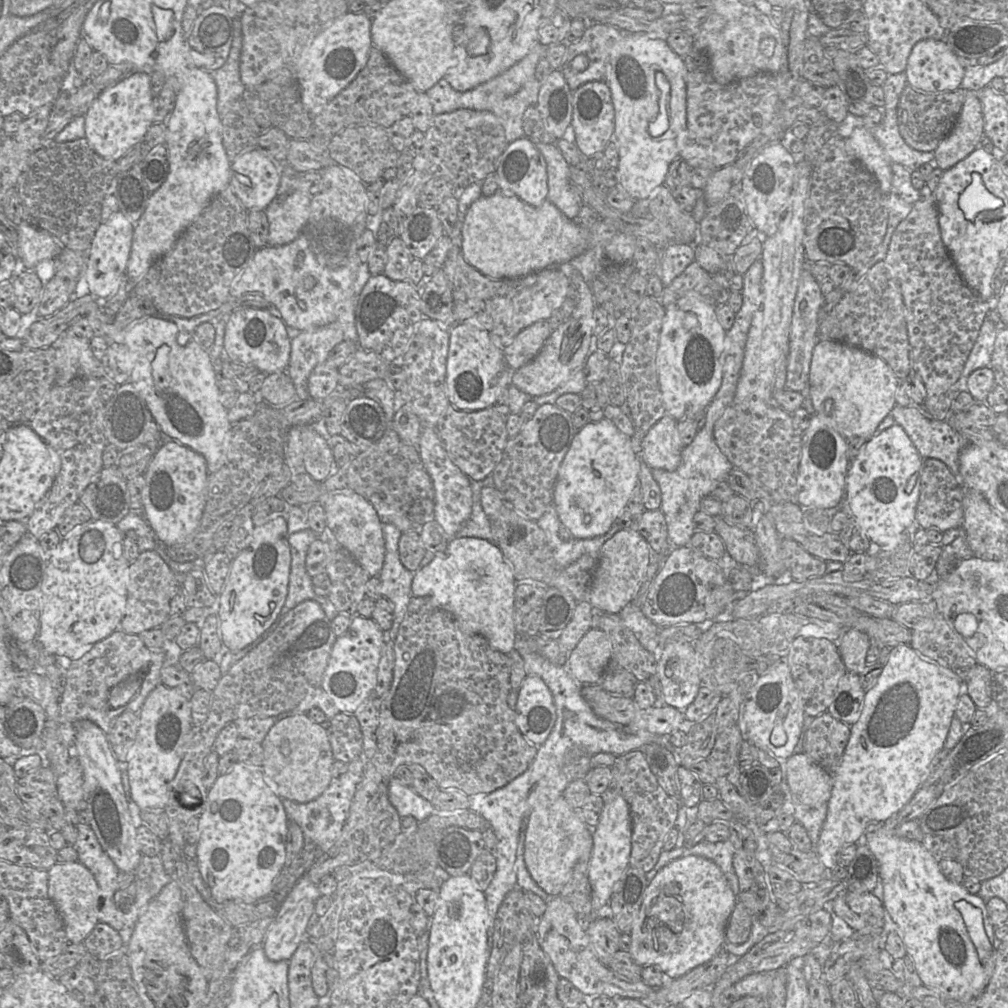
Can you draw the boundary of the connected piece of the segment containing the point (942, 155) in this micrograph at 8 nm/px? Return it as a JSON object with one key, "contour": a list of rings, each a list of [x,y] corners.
{"contour":[[[966,92],[963,108],[953,129],[934,151],[934,165],[943,171],[950,169],[980,147],[985,136],[983,107],[977,92]]]}

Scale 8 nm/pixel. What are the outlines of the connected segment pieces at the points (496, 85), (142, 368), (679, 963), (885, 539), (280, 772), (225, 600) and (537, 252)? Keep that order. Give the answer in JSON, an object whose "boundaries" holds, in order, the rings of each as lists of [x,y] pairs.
{"boundaries":[[[[537,42],[522,60],[508,70],[465,92],[454,90],[444,78],[440,79],[426,91],[432,104],[433,113],[438,115],[458,109],[488,111],[501,122],[508,143],[524,137],[522,118],[525,110],[530,106],[535,106],[538,100],[541,84],[536,79],[535,71],[538,61],[543,57],[545,48]]],[[[142,317],[124,330],[116,328],[113,322],[102,324],[95,333],[105,338],[108,345],[120,343],[127,348],[131,362],[129,381],[144,399],[163,437],[201,454],[208,474],[215,473],[224,463],[232,424],[219,401],[220,390],[209,351],[191,337],[185,345],[180,345],[178,334],[175,323],[156,317]]],[[[695,855],[676,859],[649,882],[631,929],[629,953],[639,966],[657,966],[667,980],[678,979],[712,960],[722,949],[726,926],[737,903],[720,868]]],[[[897,423],[880,433],[875,433],[851,461],[845,487],[847,513],[857,521],[876,549],[894,549],[908,527],[915,521],[916,507],[920,497],[922,467],[922,457],[903,427]]],[[[307,714],[286,717],[275,723],[261,743],[261,769],[268,785],[280,798],[307,803],[319,797],[329,786],[335,761],[325,725],[312,721]]],[[[277,517],[252,528],[251,542],[230,564],[224,588],[219,596],[219,632],[230,651],[251,645],[276,620],[288,594],[291,550],[287,521]]],[[[496,192],[492,196],[481,196],[478,200],[471,204],[467,210],[464,222],[462,224],[461,236],[459,240],[456,240],[456,244],[459,246],[464,259],[479,272],[491,279],[513,279],[525,276],[532,272],[536,272],[546,268],[557,267],[562,263],[570,262],[571,259],[583,253],[586,249],[593,246],[604,246],[616,233],[616,228],[612,223],[605,222],[599,219],[592,227],[585,229],[581,227],[576,221],[569,220],[562,212],[547,199],[539,207],[533,207],[520,200],[511,192]]]]}

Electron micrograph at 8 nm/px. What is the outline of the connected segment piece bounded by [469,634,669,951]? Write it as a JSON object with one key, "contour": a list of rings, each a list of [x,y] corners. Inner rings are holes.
{"contour":[[[517,634],[514,649],[522,656],[527,675],[540,677],[551,691],[556,707],[557,721],[545,742],[537,746],[536,756],[524,773],[491,793],[477,793],[469,796],[469,809],[484,817],[497,837],[497,844],[491,850],[496,857],[497,867],[491,883],[485,890],[489,918],[487,934],[489,951],[499,907],[505,896],[517,887],[516,853],[521,822],[524,817],[529,817],[536,805],[548,805],[563,796],[564,790],[569,784],[569,780],[563,772],[565,762],[570,761],[569,754],[579,754],[580,757],[590,758],[597,753],[611,753],[620,756],[638,750],[650,742],[669,743],[669,735],[626,732],[629,731],[627,727],[624,727],[626,725],[614,724],[597,716],[582,695],[582,685],[574,680],[565,667],[552,664],[534,651],[529,646],[527,638]]]}

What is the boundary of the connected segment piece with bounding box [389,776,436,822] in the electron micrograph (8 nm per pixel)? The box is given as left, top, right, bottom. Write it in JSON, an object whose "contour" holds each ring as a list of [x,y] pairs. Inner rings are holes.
{"contour":[[[395,776],[389,782],[389,800],[401,818],[413,816],[422,822],[436,812],[432,802],[418,795],[411,786],[402,784]]]}

